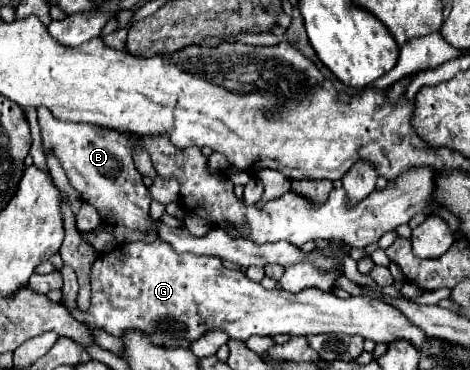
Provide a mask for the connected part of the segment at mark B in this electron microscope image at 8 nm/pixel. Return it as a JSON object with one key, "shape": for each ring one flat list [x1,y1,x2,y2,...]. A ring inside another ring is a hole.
{"shape":[[37,107,37,117,45,153,59,159,69,185,81,195,83,201,97,209,103,223,123,225,129,229,147,229,153,225,149,219,149,205,153,199,131,159,133,149,129,133,109,131,87,123,65,123,55,119,47,107]]}

